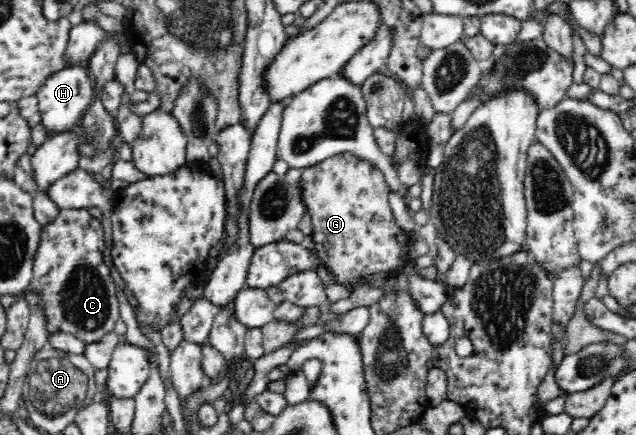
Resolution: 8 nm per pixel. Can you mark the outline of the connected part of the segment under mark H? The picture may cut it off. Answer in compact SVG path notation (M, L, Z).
M86 64L67 65L64 69L52 73L50 77L46 77L36 95L39 103L41 122L44 124L45 129L63 132L75 129L79 123L80 115L90 105L93 93L93 78Z

